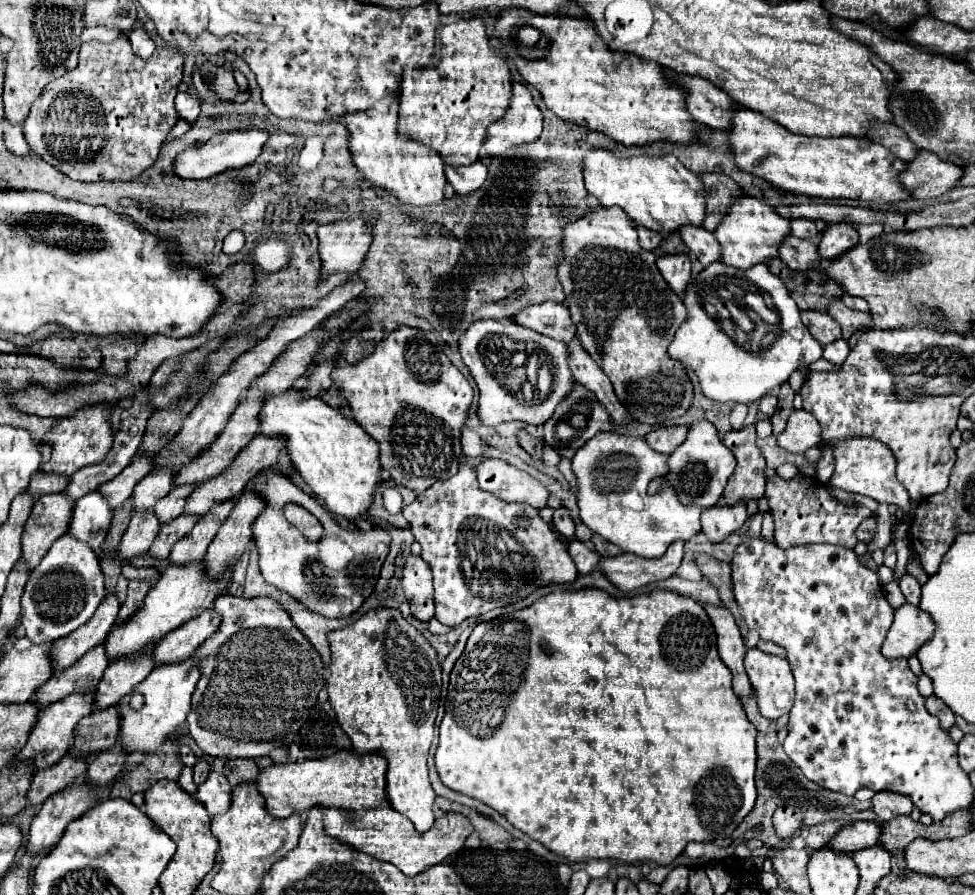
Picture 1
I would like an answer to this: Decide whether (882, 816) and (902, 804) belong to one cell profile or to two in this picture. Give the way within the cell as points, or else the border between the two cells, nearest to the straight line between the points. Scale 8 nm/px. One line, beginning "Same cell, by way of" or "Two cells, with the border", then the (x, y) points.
Same cell, by way of (880, 805)

